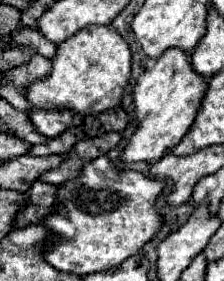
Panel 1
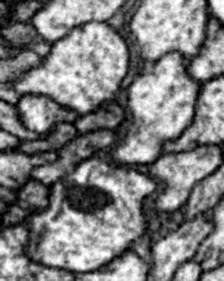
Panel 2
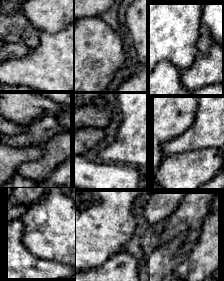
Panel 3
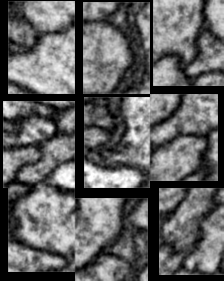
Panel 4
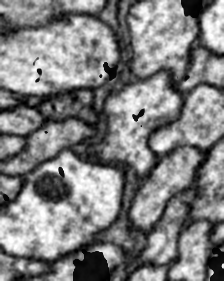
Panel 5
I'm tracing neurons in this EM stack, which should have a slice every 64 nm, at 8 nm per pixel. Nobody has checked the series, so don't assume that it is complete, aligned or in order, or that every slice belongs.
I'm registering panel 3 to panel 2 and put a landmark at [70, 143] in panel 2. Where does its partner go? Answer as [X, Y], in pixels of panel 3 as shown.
[65, 142]

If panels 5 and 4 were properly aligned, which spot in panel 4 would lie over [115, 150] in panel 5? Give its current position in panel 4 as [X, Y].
[123, 153]

